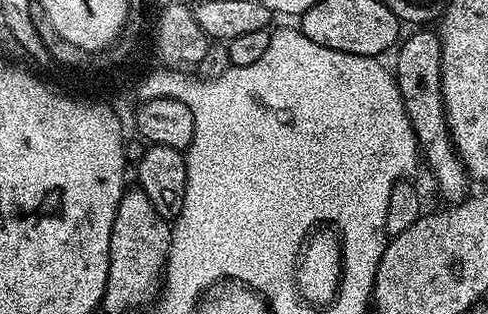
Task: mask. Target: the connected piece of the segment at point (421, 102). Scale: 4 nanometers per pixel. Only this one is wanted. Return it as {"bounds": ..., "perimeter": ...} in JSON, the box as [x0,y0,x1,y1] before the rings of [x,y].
{"bounds":[392,28,472,204],"perimeter":[[[418,28],[415,34],[401,39],[397,47],[398,59],[392,65],[392,73],[398,79],[400,96],[408,112],[414,134],[418,137],[418,148],[424,159],[424,166],[430,169],[438,190],[447,198],[447,203],[457,204],[466,201],[471,193],[472,179],[466,173],[466,166],[450,138],[450,129],[446,123],[446,109],[442,99],[442,40],[430,28]]]}

